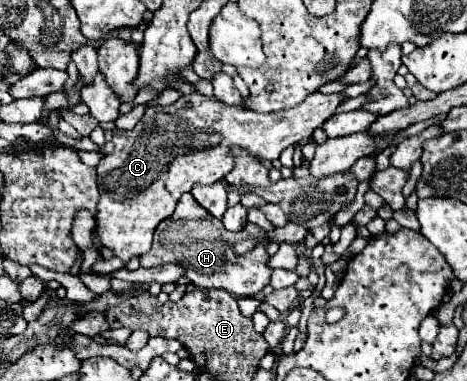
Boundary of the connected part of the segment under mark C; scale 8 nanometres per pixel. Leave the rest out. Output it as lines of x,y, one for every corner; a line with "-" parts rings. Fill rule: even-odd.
194,91
182,95
172,105
148,107
132,131
116,129
112,133
114,151
102,157
96,167
100,203
94,235
122,263
148,253
154,229
174,213
182,193
192,191
196,183
210,185
220,181
232,169
234,159
230,149
234,145
246,149
256,159
276,161
286,147
308,141
312,131
322,127
344,101
342,93
312,93
292,109
256,113
224,105
214,97

